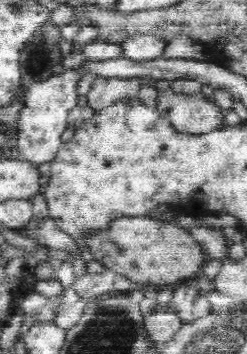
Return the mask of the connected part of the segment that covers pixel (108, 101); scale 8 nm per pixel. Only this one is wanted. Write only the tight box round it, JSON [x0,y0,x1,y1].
[86,76,144,111]

